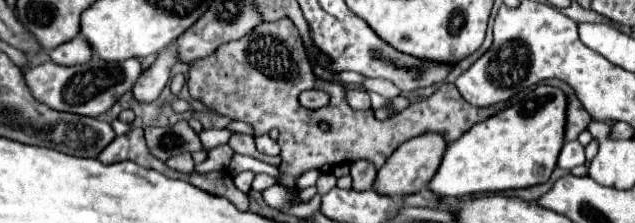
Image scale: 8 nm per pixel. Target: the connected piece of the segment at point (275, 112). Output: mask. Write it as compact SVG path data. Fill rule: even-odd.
M289 18L259 24L247 36L219 46L207 58L195 60L189 70L187 86L191 98L203 102L207 108L233 120L249 122L255 128L255 136L267 134L271 128L277 128L281 132L282 158L279 181L291 189L296 188L296 179L300 174L312 169L319 170L323 164L343 164L365 158L373 162L373 166L379 170L399 144L423 132L441 132L447 142L455 142L473 124L487 120L507 106L503 102L489 108L475 108L461 98L455 84L443 84L429 98L409 104L393 118L377 122L373 118L373 110L353 110L347 104L343 86L319 80L311 72L303 40L299 32L295 32L295 24L291 24ZM311 88L327 92L331 98L329 104L319 110L303 108L297 98L303 90ZM319 122L327 122L331 128L323 132L319 128Z

